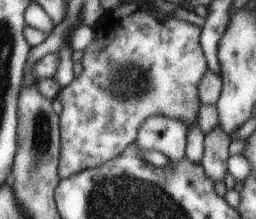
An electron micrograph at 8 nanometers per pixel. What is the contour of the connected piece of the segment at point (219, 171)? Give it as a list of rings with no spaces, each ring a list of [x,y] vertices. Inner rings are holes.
[[[218,124],[205,135],[205,152],[201,164],[214,183],[222,181],[228,173],[228,157],[233,153],[230,134]]]

